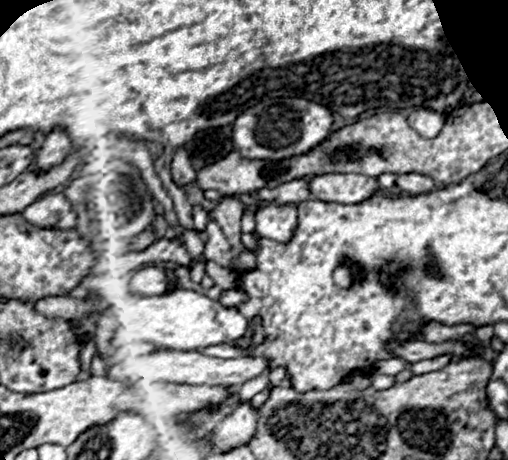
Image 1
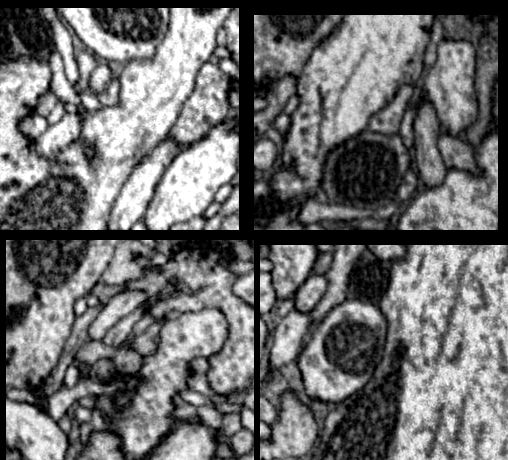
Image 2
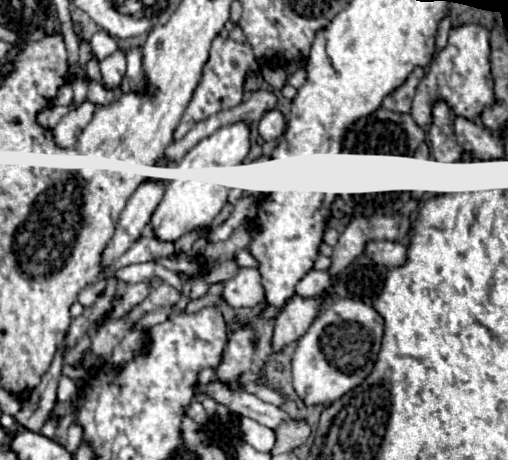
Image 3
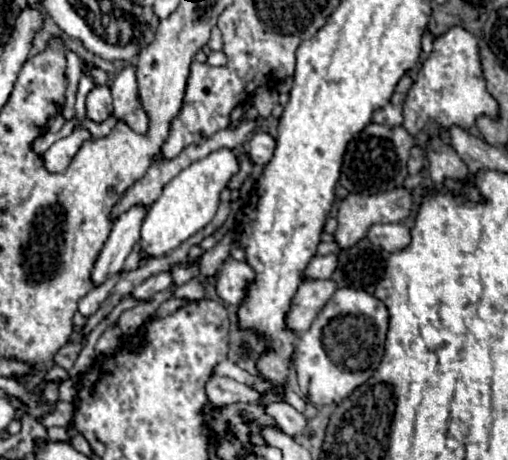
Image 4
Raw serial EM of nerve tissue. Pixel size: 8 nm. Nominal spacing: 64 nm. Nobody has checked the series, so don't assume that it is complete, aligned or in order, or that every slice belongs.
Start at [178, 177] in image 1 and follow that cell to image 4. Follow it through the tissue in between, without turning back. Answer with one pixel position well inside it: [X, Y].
[391, 237]

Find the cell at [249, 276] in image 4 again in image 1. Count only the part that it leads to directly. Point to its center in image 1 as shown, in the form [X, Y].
[279, 222]

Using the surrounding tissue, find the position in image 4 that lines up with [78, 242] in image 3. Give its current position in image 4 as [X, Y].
[75, 255]

